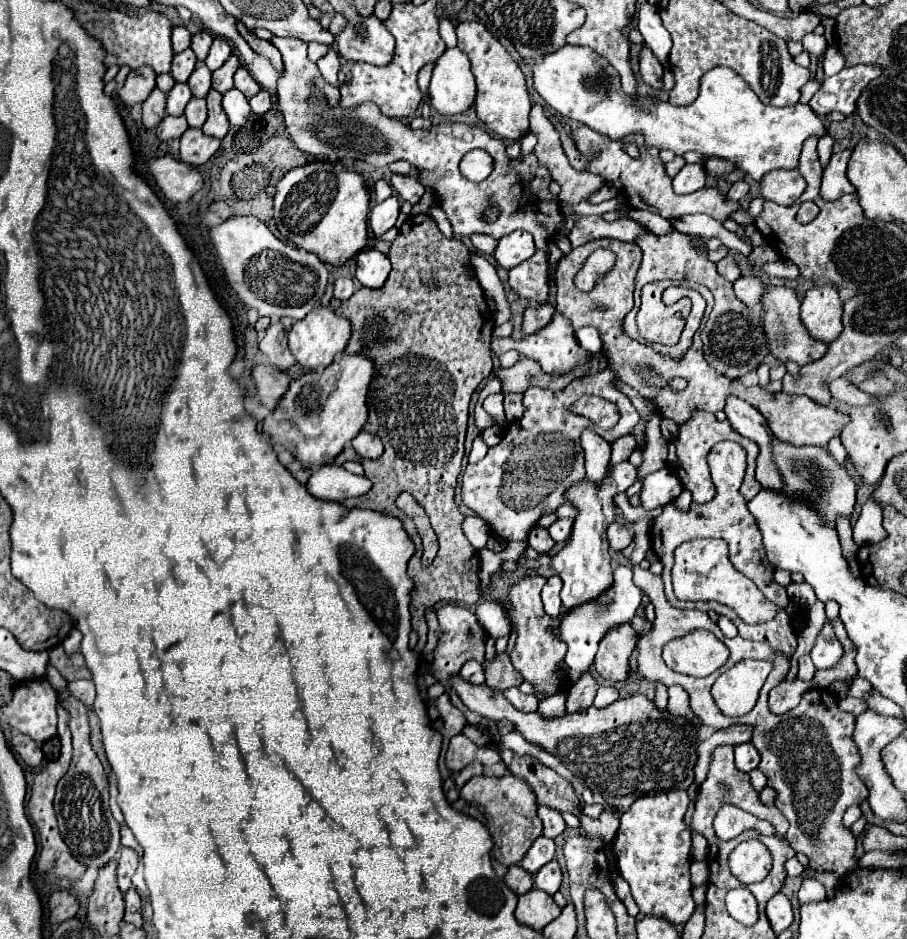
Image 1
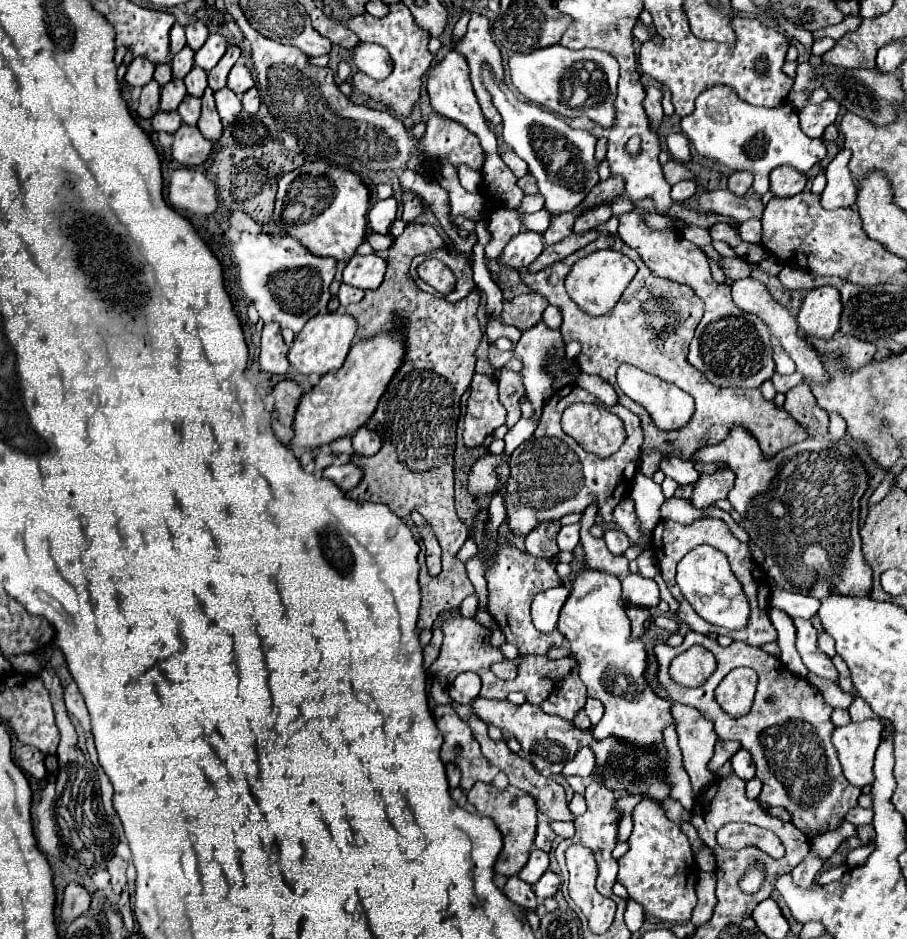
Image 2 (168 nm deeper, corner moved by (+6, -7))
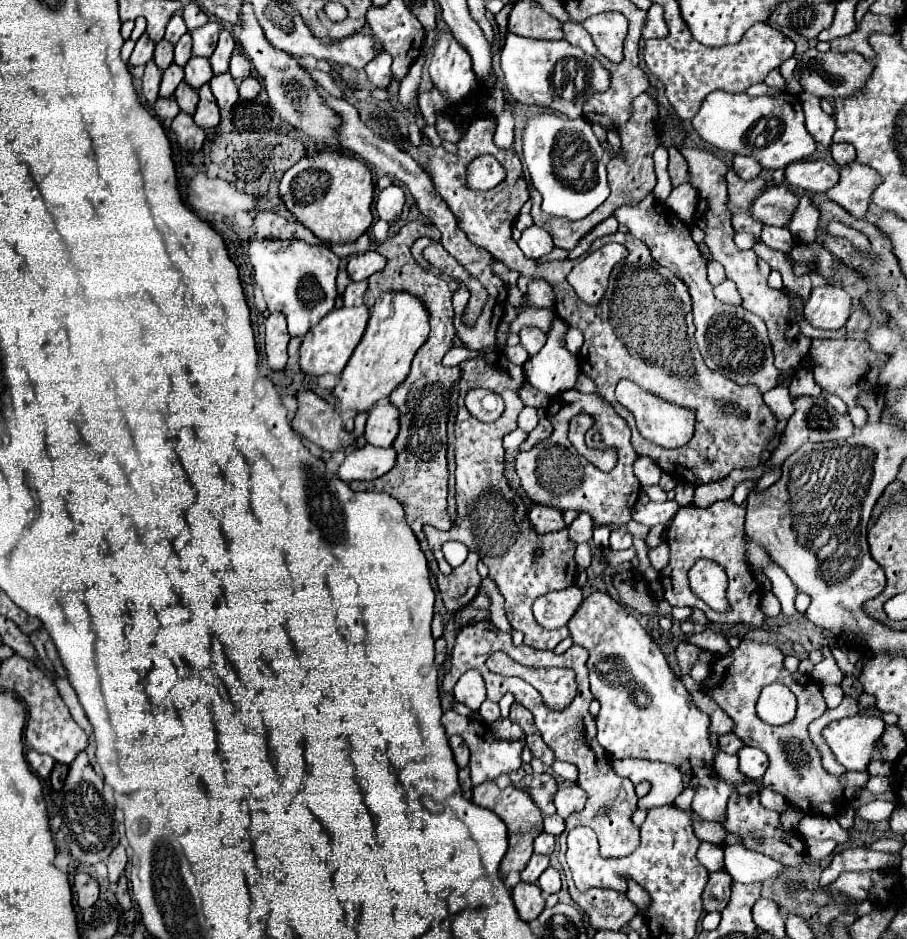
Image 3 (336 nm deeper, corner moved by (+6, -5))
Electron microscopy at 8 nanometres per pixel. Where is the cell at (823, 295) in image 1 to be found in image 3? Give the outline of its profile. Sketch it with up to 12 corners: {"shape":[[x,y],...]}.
{"shape":[[833,284],[811,290],[803,312],[811,326],[839,330],[851,296]]}

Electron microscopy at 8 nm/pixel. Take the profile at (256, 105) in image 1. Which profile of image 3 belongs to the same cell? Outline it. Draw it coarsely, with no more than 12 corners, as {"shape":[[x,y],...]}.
{"shape":[[249,76],[239,84],[239,96],[253,100],[261,90],[255,76]]}

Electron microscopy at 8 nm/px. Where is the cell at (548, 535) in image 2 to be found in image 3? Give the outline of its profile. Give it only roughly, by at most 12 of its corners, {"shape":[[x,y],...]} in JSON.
{"shape":[[531,502],[529,518],[539,534],[565,526],[561,512]]}

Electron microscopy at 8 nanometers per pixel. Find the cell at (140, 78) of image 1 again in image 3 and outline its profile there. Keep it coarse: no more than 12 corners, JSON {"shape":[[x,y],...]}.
{"shape":[[143,32],[129,64],[147,64],[153,58],[151,38]]}

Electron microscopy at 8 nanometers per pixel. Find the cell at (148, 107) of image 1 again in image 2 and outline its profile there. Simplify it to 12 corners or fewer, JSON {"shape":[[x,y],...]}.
{"shape":[[159,84],[141,90],[139,118],[153,118],[159,110]]}

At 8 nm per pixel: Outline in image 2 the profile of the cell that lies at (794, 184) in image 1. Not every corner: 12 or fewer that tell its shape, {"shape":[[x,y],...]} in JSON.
{"shape":[[779,166],[771,172],[771,192],[791,198],[805,188],[805,174]]}

